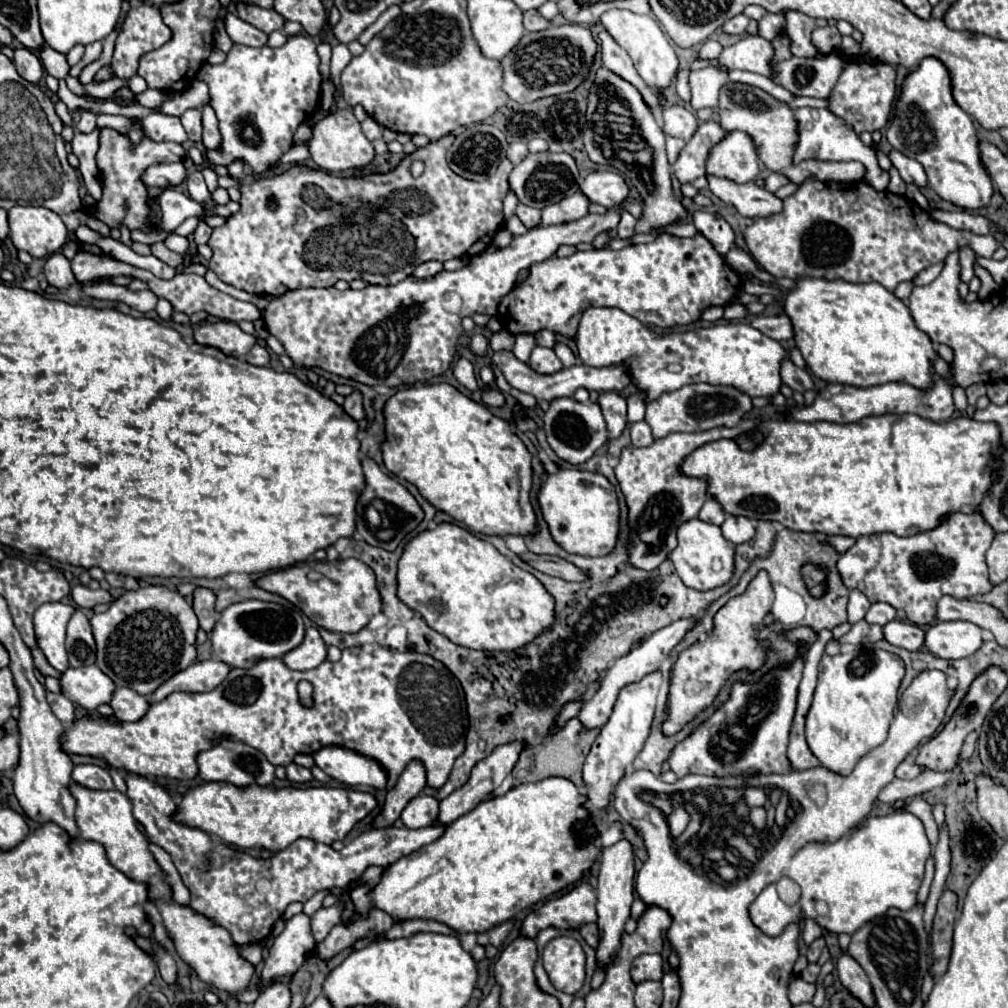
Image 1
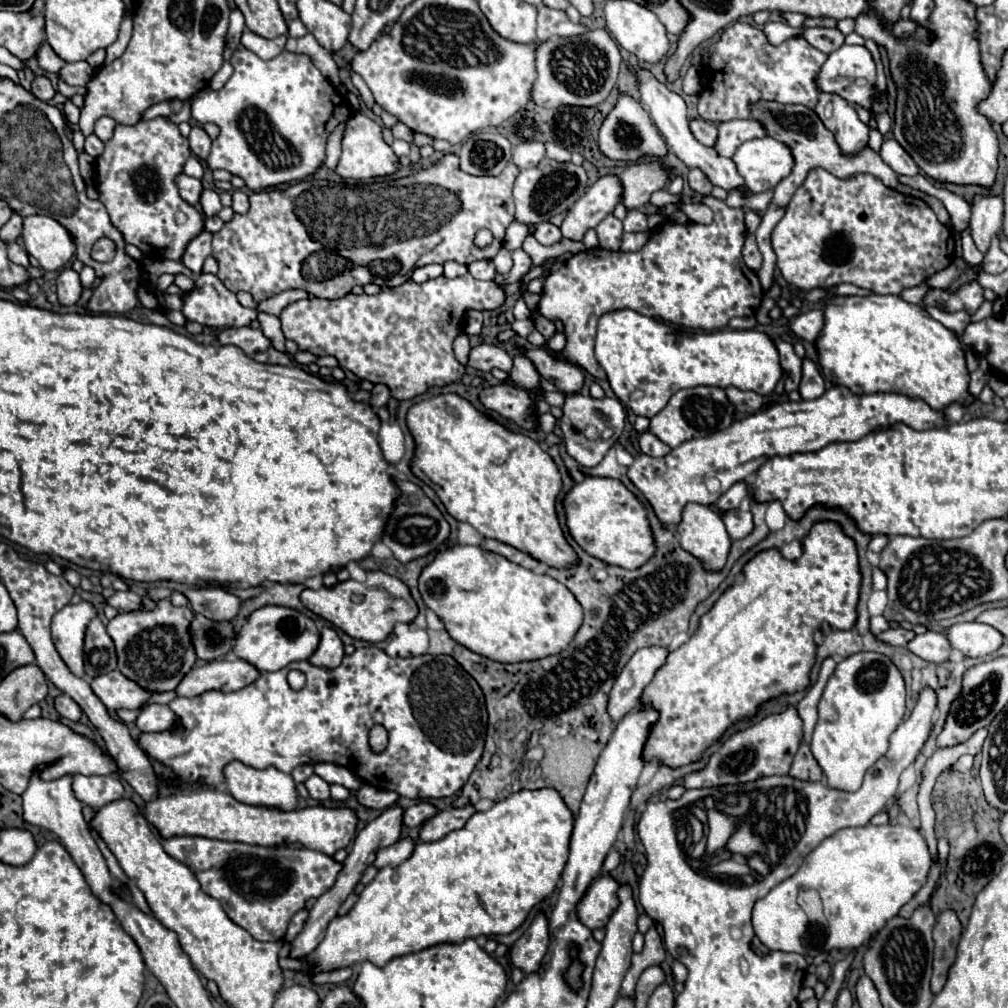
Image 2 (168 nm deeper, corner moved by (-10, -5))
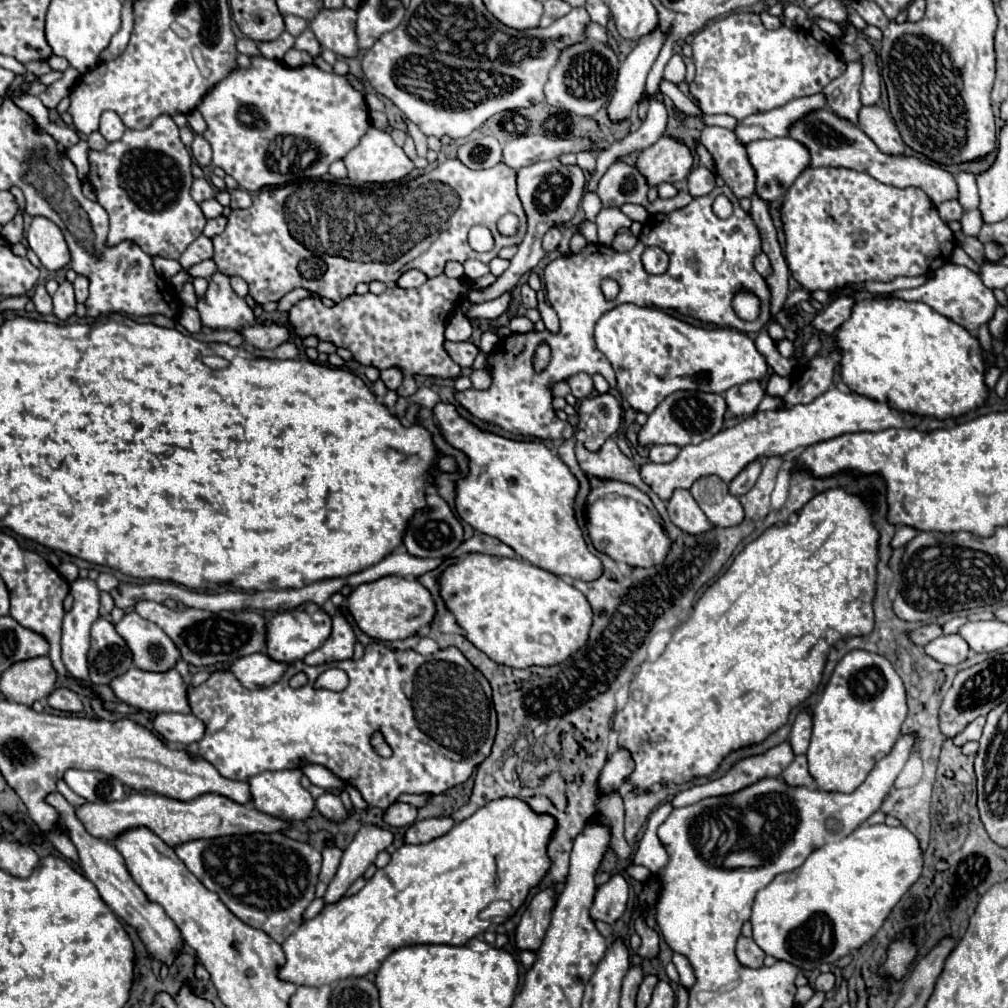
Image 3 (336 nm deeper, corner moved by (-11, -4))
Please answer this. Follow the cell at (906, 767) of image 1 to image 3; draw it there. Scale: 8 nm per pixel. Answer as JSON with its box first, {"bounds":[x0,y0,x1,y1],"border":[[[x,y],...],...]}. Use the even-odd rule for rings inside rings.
{"bounds":[952,717,986,747],"border":[[[978,717],[978,719],[974,719],[974,723],[970,723],[962,733],[958,733],[958,735],[952,739],[954,745],[962,747],[962,745],[968,743],[968,741],[978,741],[980,735],[982,735],[982,727],[984,727],[984,723],[986,723],[986,717]]]}

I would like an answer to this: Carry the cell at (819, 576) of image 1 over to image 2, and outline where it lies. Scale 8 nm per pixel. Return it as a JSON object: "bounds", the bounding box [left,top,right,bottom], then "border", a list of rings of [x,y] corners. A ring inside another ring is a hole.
{"bounds":[639,520,861,768],"border":[[[825,520],[811,526],[809,534],[801,540],[801,548],[803,554],[797,560],[787,560],[777,548],[755,554],[743,566],[745,580],[733,584],[717,598],[711,610],[699,618],[697,632],[681,648],[673,650],[667,662],[655,672],[639,700],[641,706],[659,712],[659,720],[651,726],[643,748],[643,762],[669,764],[669,768],[699,762],[703,752],[719,742],[731,724],[753,718],[763,702],[781,694],[795,694],[811,684],[809,674],[817,654],[815,632],[821,630],[823,622],[839,630],[853,628],[861,590],[855,540],[837,522]]]}

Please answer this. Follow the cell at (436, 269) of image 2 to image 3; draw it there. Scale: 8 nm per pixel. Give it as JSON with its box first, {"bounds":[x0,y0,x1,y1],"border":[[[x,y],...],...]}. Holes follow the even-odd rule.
{"bounds":[398,269,428,287],"border":[[[410,269],[406,271],[400,279],[398,279],[398,285],[400,287],[420,287],[428,277],[420,271],[420,269]]]}

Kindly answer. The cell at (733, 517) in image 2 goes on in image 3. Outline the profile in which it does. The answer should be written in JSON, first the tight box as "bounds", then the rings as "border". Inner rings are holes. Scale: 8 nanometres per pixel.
{"bounds":[690,475,744,527],"border":[[[714,475],[702,477],[692,485],[690,493],[716,527],[736,527],[742,523],[744,509],[738,497],[728,493],[728,485],[722,479]]]}

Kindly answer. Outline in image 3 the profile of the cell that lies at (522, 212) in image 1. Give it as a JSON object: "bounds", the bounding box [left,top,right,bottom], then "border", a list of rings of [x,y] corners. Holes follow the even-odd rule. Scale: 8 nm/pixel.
{"bounds":[542,229,562,253],"border":[[[550,229],[550,231],[544,235],[544,239],[542,239],[544,251],[546,251],[546,253],[556,251],[556,247],[558,247],[558,243],[560,243],[560,237],[562,237],[562,233],[560,233],[558,229]]]}

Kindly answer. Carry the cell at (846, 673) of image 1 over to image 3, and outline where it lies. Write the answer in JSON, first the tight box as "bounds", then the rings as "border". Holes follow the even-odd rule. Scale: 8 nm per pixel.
{"bounds":[806,651,906,793],"border":[[[850,651],[836,665],[822,699],[812,711],[812,741],[806,751],[810,775],[822,791],[852,793],[878,759],[890,753],[906,719],[906,693],[900,675],[878,653]]]}

